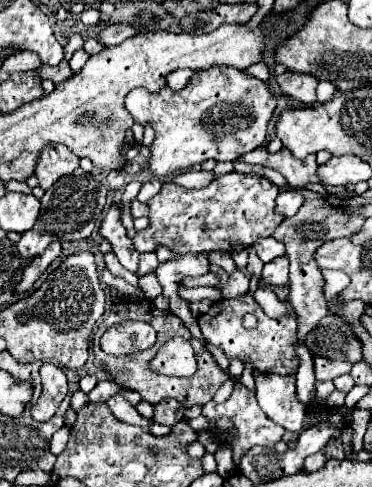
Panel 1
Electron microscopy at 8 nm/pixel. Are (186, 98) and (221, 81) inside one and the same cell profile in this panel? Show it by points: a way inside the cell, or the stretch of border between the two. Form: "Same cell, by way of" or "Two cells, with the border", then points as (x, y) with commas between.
Same cell, by way of (202, 89)

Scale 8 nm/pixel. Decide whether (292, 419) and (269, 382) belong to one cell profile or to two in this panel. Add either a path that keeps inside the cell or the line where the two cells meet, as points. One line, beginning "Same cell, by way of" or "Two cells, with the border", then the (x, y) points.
Same cell, by way of (282, 412)

